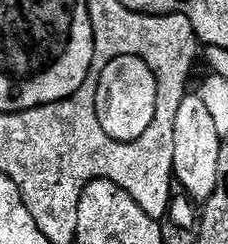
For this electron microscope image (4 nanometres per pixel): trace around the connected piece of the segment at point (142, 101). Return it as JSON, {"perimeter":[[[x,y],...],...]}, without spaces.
{"perimeter":[[[136,60],[114,61],[104,70],[96,92],[96,110],[104,134],[113,141],[130,143],[143,136],[152,124],[158,101],[157,75]]]}

